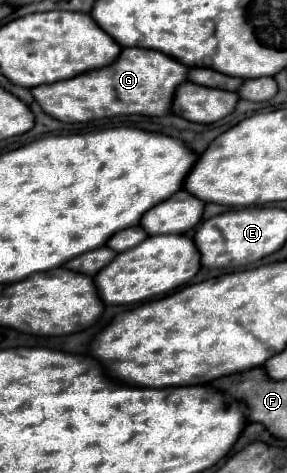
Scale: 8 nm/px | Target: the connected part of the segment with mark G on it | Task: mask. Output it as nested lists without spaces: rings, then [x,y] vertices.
[[[122,48],[116,62],[110,66],[90,70],[56,84],[36,86],[30,92],[40,108],[60,122],[88,122],[118,114],[164,116],[170,112],[174,90],[186,80],[186,74],[188,68],[184,68],[184,64],[160,54],[158,50]]]

